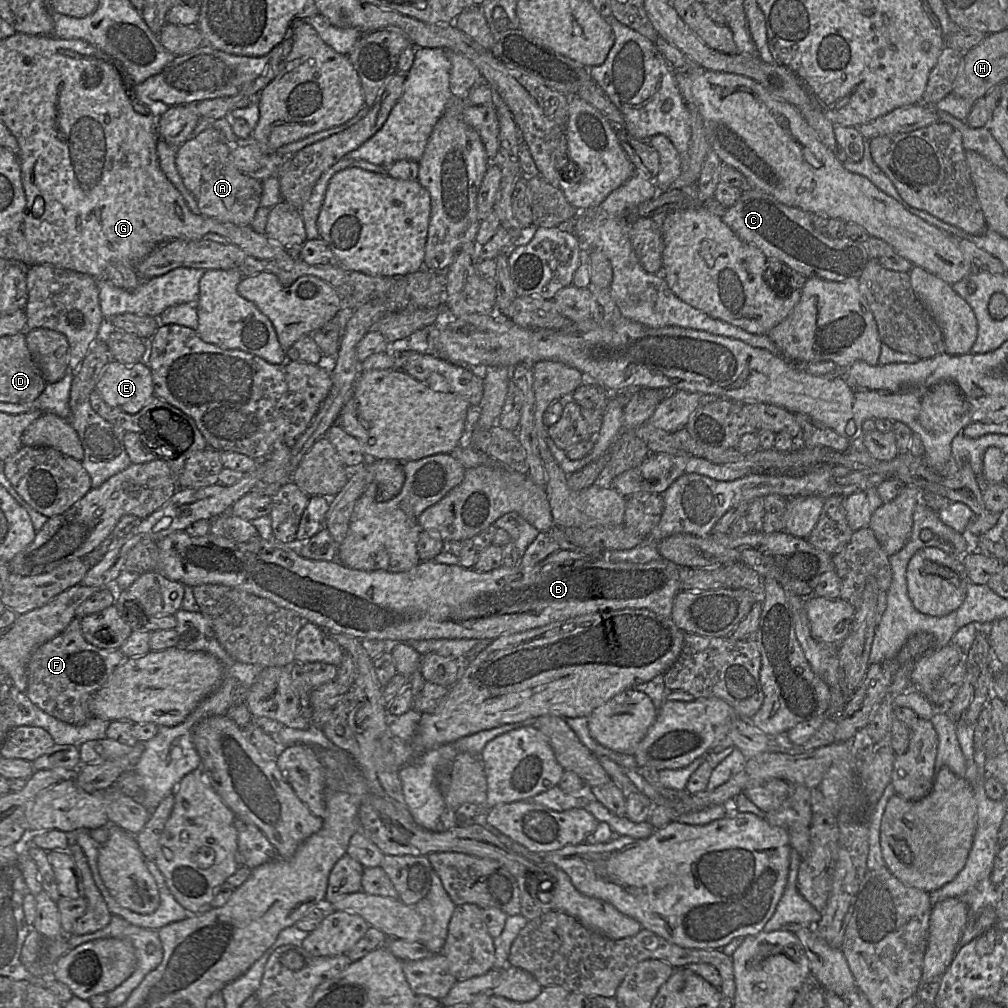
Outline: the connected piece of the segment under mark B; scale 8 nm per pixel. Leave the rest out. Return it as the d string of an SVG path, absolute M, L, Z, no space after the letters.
M183 530L183 531L175 531L175 532L171 533L167 537L165 537L163 539L161 539L160 541L156 542L156 545L157 545L157 547L159 549L159 554L160 554L159 555L159 562L158 562L158 567L157 567L156 571L151 571L151 572L159 572L160 574L164 575L166 578L168 578L171 581L177 581L177 582L180 582L180 583L182 583L184 585L191 586L191 587L195 587L195 586L202 585L202 584L220 584L220 585L228 586L228 587L235 588L235 589L238 589L238 590L242 590L242 591L245 591L247 593L253 594L255 596L258 596L258 597L261 597L261 598L266 598L266 599L270 600L271 602L273 602L274 604L276 604L276 605L278 605L280 607L283 607L283 608L285 608L287 610L294 611L301 618L303 618L303 620L305 620L306 622L315 624L316 626L326 630L329 633L342 633L342 634L345 634L345 635L348 635L348 636L360 639L360 640L376 639L376 640L383 640L385 642L398 642L398 643L405 643L405 642L407 642L409 640L428 640L428 639L477 639L477 640L490 640L491 641L491 640L495 640L496 638L499 638L499 637L504 636L504 635L523 632L523 631L526 631L526 630L529 630L529 629L545 626L545 625L548 625L548 624L553 623L553 622L566 620L566 619L573 618L573 617L576 617L576 616L582 616L582 615L586 615L586 614L590 614L590 613L594 613L594 612L598 612L598 611L620 610L620 609L624 609L624 608L643 608L643 609L651 610L652 612L654 612L654 613L656 613L656 614L658 614L660 616L670 617L671 612L672 612L674 598L675 598L676 594L682 590L681 589L681 581L680 581L680 576L679 576L678 565L671 562L670 560L662 558L662 557L660 559L653 560L653 561L650 561L648 563L640 564L640 563L631 563L631 562L615 562L615 561L612 561L612 560L607 560L603 556L603 552L602 553L588 553L588 554L585 554L585 553L579 553L579 552L571 551L571 550L558 550L558 551L550 554L544 560L540 561L539 563L537 563L535 566L533 566L531 568L521 568L519 565L515 566L515 567L512 567L512 568L500 566L497 569L494 569L494 570L489 571L489 572L477 572L474 568L467 569L467 568L462 567L461 565L439 564L435 560L432 560L432 561L419 562L416 566L414 566L413 568L411 568L410 570L405 571L405 572L388 572L388 571L384 571L384 570L376 570L376 571L355 570L355 569L351 569L351 568L346 567L345 565L343 565L339 561L324 561L324 560L306 559L304 557L302 557L298 553L298 551L296 549L280 549L280 548L276 548L273 545L271 545L268 541L265 541L263 538L262 539L258 539L258 538L257 539L250 539L247 542L237 542L237 541L235 541L235 540L229 538L229 537L221 537L221 536L216 536L216 535L213 535L213 534L208 534L206 536L200 536L200 537L192 537L192 536L188 535Z

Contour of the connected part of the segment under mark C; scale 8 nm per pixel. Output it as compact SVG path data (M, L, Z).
M757 189L743 191L737 202L720 216L741 240L759 248L768 259L779 260L806 278L817 277L836 282L859 280L870 260L863 243L846 236L829 238L815 230L812 214L787 206Z

